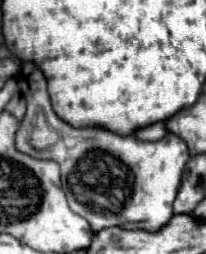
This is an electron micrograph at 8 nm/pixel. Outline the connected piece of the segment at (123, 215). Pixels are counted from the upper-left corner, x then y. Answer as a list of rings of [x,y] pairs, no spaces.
[[[23,62],[17,74],[17,84],[27,98],[27,114],[17,132],[17,150],[31,154],[33,158],[45,158],[45,150],[39,152],[29,144],[29,132],[25,130],[25,126],[33,124],[35,116],[41,110],[47,122],[61,134],[59,166],[63,192],[67,194],[71,210],[83,216],[91,224],[93,232],[109,226],[159,230],[171,220],[173,200],[181,186],[183,170],[189,160],[187,144],[179,136],[167,134],[163,140],[143,142],[135,136],[119,136],[103,128],[69,126],[53,112],[45,76],[33,62]]]

